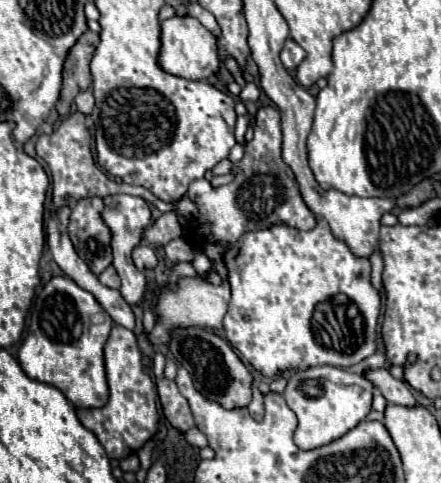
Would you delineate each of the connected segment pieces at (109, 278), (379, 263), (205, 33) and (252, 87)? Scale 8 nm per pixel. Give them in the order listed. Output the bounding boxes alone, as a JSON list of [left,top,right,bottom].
[[99,266,121,288],[369,247,383,292],[157,16,219,80],[239,82,260,101]]

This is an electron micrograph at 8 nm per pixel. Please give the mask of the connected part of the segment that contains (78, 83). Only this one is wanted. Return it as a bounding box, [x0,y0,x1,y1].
[57,30,99,116]

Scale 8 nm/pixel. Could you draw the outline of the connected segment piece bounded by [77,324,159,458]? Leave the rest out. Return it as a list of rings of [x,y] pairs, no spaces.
[[[119,324],[111,328],[109,340],[105,344],[105,368],[107,368],[107,382],[109,382],[109,402],[99,410],[77,410],[81,424],[95,432],[99,444],[105,448],[109,458],[123,458],[139,450],[147,440],[157,432],[159,414],[157,414],[157,394],[155,384],[149,374],[143,372],[141,366],[141,352],[135,340],[135,334]]]

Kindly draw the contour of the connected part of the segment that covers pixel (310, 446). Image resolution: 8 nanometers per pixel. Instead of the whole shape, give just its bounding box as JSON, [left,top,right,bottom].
[283,366,373,450]

